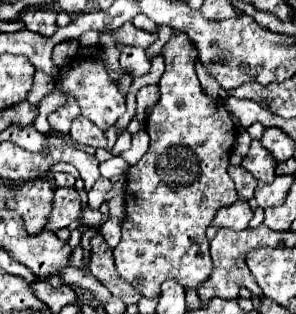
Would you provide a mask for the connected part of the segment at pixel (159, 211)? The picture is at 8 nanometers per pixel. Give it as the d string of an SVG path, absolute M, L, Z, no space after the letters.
M173 30L171 40L163 46L163 58L165 58L165 72L159 82L161 96L147 118L147 134L151 136L151 146L147 154L139 160L139 164L129 168L127 188L125 188L123 238L113 250L117 272L129 284L133 284L145 298L157 298L161 294L161 284L165 280L175 280L183 288L195 290L209 278L213 262L209 256L209 240L205 238L205 230L215 218L219 208L229 206L237 200L233 180L227 174L229 156L235 144L237 130L225 106L209 98L199 86L195 74L195 62L197 62L195 44L189 40L189 36L185 36L185 32Z

